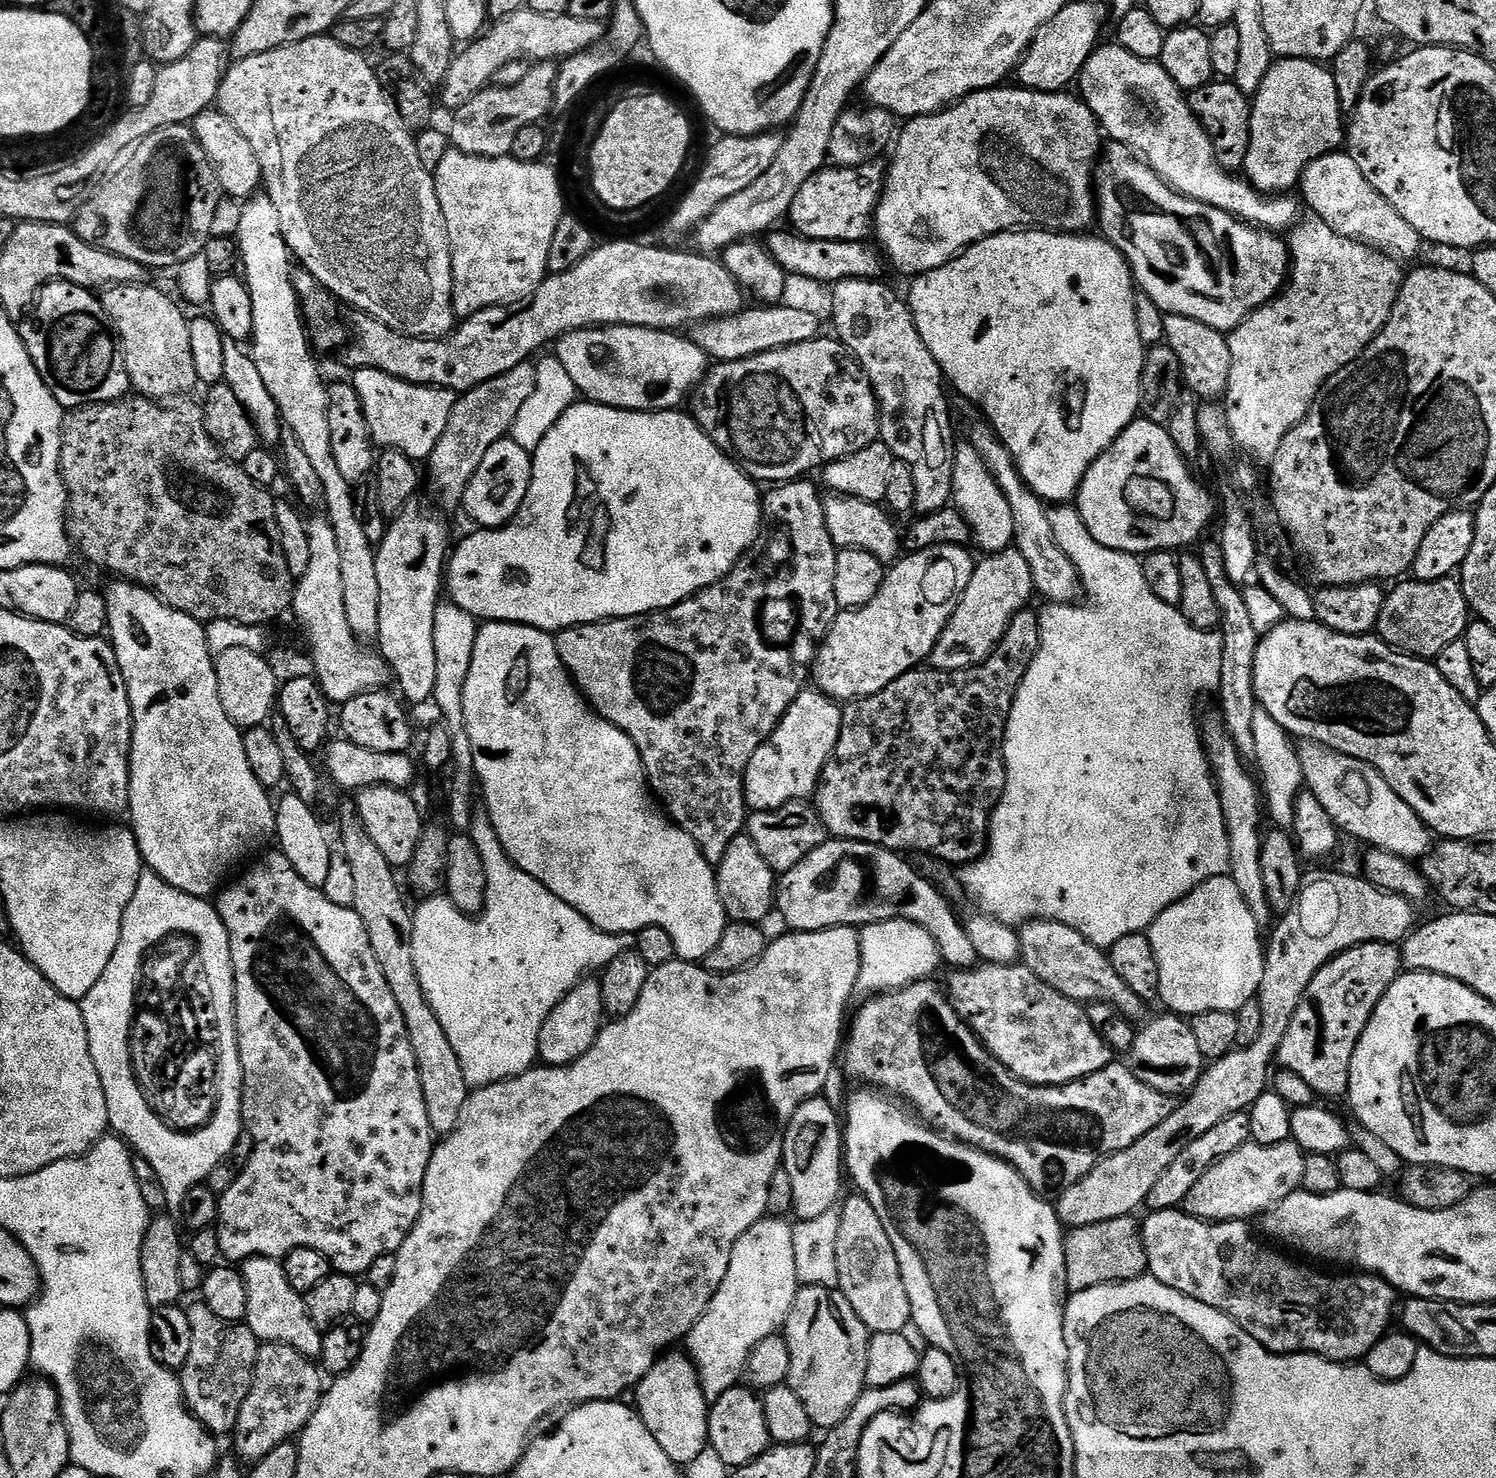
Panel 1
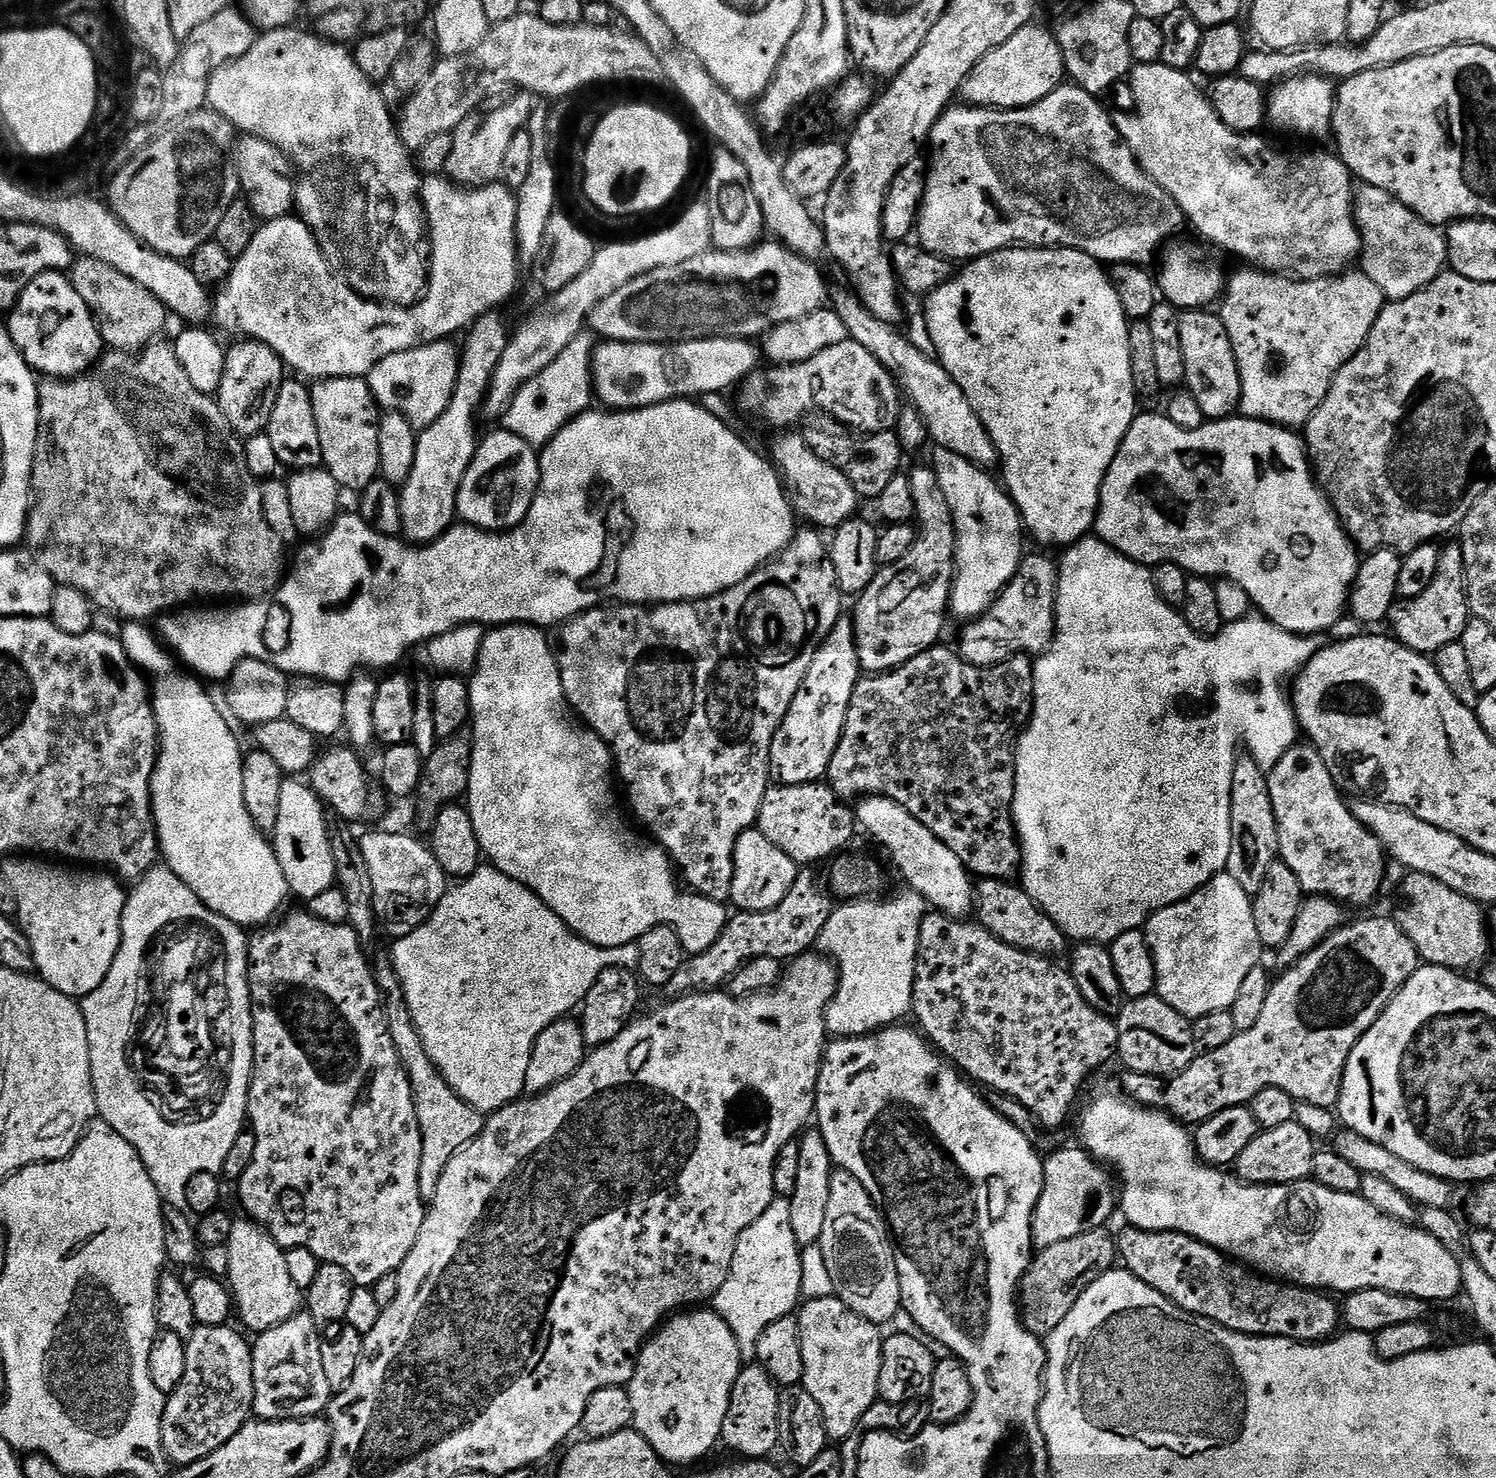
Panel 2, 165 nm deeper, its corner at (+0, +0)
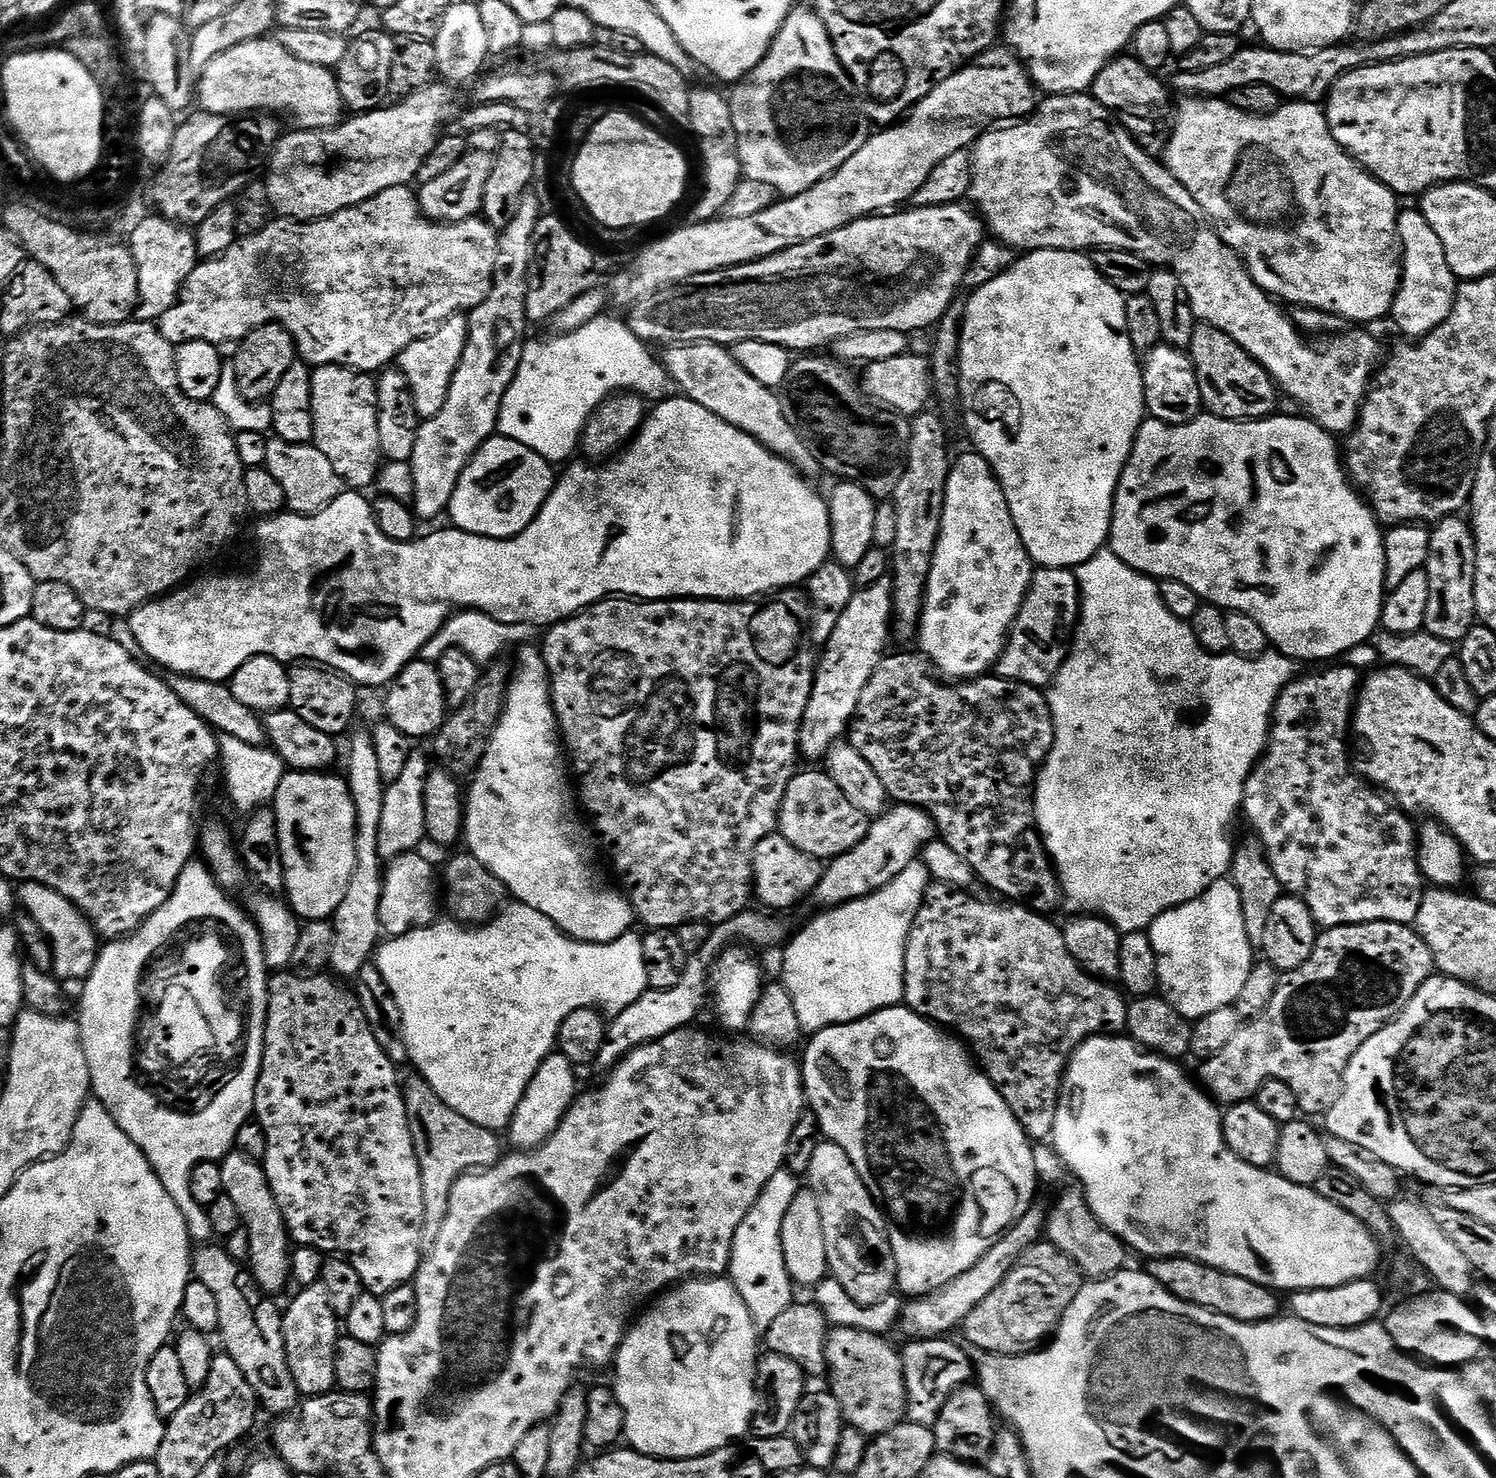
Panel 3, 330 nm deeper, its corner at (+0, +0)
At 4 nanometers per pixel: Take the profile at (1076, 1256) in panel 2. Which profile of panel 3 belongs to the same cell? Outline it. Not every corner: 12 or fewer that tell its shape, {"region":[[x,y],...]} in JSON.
{"region":[[1053,1244],[1027,1248],[970,1310],[963,1339],[1025,1356],[1086,1277]]}

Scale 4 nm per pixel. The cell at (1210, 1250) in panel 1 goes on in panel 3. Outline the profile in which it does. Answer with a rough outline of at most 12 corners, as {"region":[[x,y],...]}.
{"region":[[1186,1258],[1146,1270],[1194,1306],[1257,1324],[1277,1319],[1281,1297],[1238,1274]]}

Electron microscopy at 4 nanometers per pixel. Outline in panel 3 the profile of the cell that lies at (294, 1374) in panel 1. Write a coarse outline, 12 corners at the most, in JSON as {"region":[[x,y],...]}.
{"region":[[320,1284],[282,1312],[288,1370],[301,1397],[336,1388],[338,1318]]}

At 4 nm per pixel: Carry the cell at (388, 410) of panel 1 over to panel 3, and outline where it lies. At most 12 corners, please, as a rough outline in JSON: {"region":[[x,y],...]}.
{"region":[[468,318],[442,322],[402,350],[421,421],[446,406]]}

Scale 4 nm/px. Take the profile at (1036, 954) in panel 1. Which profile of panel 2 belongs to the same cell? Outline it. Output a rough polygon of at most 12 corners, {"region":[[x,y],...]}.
{"region":[[981,879],[978,923],[1002,942],[1060,958],[1066,937],[1019,883]]}

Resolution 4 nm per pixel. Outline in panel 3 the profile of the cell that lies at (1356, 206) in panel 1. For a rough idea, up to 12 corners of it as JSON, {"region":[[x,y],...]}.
{"region":[[1418,210],[1396,223],[1400,289],[1390,320],[1430,334],[1456,301],[1446,250]]}

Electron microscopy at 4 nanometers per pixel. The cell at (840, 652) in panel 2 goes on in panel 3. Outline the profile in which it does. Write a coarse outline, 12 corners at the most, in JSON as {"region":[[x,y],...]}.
{"region":[[892,582],[856,590],[818,656],[799,755],[845,739],[886,655]]}

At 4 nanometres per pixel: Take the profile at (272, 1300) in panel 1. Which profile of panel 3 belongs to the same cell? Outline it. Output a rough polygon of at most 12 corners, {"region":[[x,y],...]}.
{"region":[[233,1150],[224,1195],[250,1238],[261,1293],[290,1284],[290,1237],[264,1165]]}

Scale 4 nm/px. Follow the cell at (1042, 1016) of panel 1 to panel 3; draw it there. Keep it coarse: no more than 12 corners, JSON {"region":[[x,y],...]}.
{"region":[[933,883],[903,1003],[1033,1142],[1129,1001],[1018,904]]}

